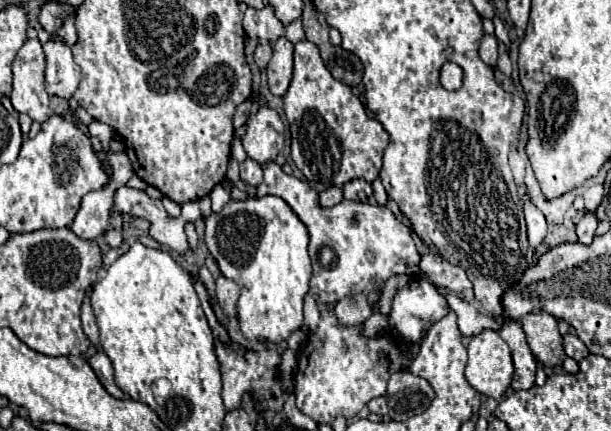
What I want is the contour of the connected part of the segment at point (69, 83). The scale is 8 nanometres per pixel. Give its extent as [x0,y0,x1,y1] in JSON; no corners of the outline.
[43,36,81,98]

